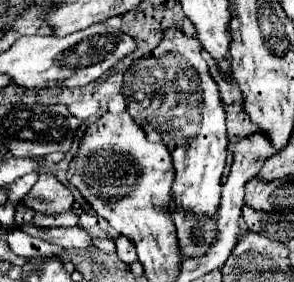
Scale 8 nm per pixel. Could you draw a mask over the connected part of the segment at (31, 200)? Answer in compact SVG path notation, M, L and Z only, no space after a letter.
M40 174L38 182L24 196L22 204L40 214L62 214L72 210L74 196L70 188L60 184L52 174Z

